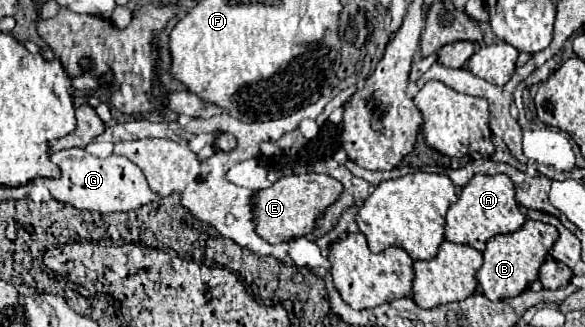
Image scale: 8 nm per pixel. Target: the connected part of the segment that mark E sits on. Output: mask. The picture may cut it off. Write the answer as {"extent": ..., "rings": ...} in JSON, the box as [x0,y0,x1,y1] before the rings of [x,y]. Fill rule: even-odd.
{"extent":[251,174,341,242],"rings":[[[291,174],[283,176],[277,182],[273,182],[269,188],[257,190],[251,206],[253,206],[253,222],[255,232],[271,242],[287,242],[299,236],[309,234],[313,230],[313,222],[329,202],[337,200],[337,194],[341,194],[341,182],[327,174]]]}

